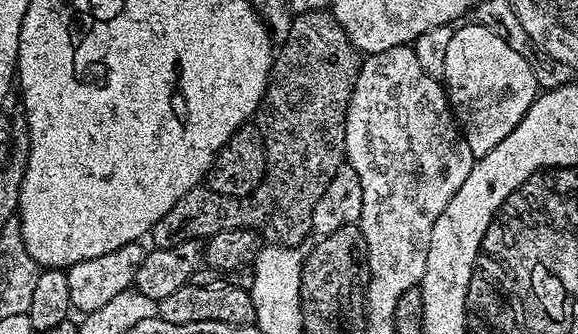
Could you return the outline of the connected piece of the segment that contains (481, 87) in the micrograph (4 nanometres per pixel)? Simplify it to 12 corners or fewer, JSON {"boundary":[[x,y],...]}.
{"boundary":[[474,22],[441,83],[477,158],[541,91],[531,63]]}

